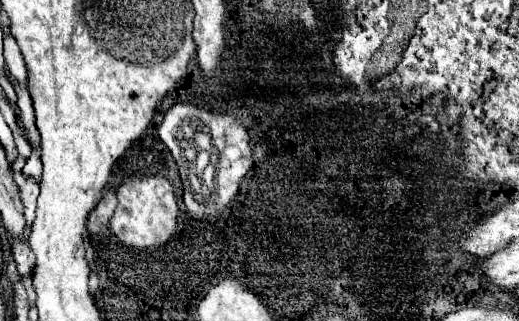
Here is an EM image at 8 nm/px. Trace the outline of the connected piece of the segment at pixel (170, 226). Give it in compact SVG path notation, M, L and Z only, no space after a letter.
M164 176L130 178L116 188L118 206L110 218L110 228L116 238L130 248L158 248L164 246L178 228L178 204L172 184Z

